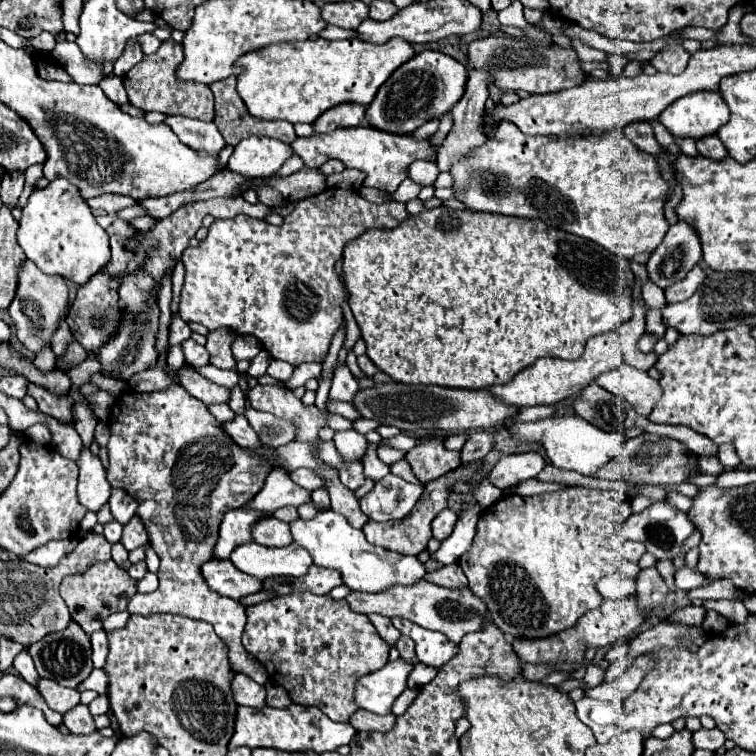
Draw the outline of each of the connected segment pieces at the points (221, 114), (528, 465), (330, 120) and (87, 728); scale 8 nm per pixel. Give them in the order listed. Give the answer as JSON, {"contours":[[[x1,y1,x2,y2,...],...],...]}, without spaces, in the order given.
{"contours":[[[236,77,222,79,220,85,210,89,216,97,214,123,228,145,238,145,250,135,264,135,284,143,292,143,296,139,292,123,264,121,246,111,246,105,236,91]],[[516,453,500,457,494,469,488,473,488,481,498,487,506,489,526,479,534,479,544,469,544,459,538,453]],[[344,103,340,107,332,107,322,113,318,121,314,121,314,133,330,133,338,127,360,127,364,123,364,105]],[[76,705,74,709,70,709,64,715,64,725,74,735,86,735,86,733,94,733,96,731,94,717,90,715,90,711,88,711,86,705]]]}

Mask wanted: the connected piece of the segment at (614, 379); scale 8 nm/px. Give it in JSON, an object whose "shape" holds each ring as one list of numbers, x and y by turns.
{"shape":[[626,363,618,369,602,373,596,383,602,389,626,399,642,417,650,417,652,407,662,397,658,381,654,381,646,371,640,371]]}

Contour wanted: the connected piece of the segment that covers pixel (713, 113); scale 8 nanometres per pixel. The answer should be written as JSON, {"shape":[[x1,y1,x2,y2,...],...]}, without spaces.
{"shape":[[700,91,686,95,674,105,666,107,658,121,674,137,702,139,716,135,716,131,730,119,730,111,718,91]]}

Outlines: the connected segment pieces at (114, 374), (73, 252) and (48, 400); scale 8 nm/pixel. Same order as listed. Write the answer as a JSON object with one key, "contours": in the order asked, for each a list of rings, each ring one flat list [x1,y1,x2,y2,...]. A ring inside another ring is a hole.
{"contours":[[[138,271,134,275,124,275,124,277,120,277,120,283,122,285,118,289,118,295,120,295,120,307,122,307,124,321,118,329,118,335,112,337,98,351,98,357,102,361,102,373,106,377,128,381,134,373,146,371,148,367,152,367,156,363,158,351,154,347,154,341,156,341,160,311,158,311,158,297,152,291,154,279,148,273]],[[54,179,46,189,36,189,18,221,18,245,26,257,46,275,60,275,72,283,84,285,110,261,108,235,94,219,90,207,78,189,66,179]],[[28,385,28,395,32,395,38,403,38,411,42,411,44,415,50,415,54,419,58,419,60,423,66,425,74,425,74,399,72,397,58,397,54,393,48,393,46,389,38,387,38,385]]]}

